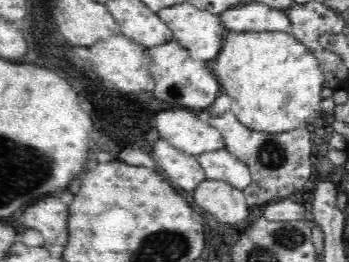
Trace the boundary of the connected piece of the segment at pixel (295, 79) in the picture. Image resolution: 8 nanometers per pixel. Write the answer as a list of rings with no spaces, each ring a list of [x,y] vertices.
[[[229,31],[222,48],[207,66],[220,74],[222,86],[232,96],[232,112],[248,128],[288,132],[323,114],[320,92],[325,80],[319,60],[289,32]]]

